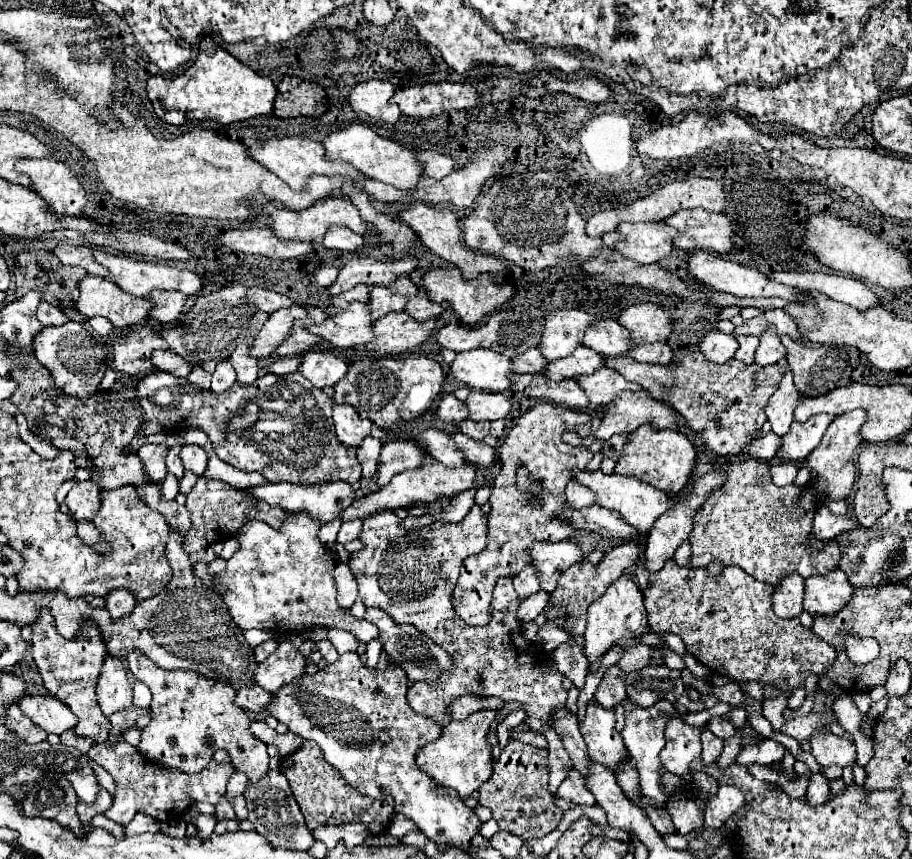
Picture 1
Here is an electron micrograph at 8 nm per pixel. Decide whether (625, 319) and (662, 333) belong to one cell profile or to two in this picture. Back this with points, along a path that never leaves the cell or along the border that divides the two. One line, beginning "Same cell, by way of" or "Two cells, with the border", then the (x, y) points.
Same cell, by way of (646, 321)

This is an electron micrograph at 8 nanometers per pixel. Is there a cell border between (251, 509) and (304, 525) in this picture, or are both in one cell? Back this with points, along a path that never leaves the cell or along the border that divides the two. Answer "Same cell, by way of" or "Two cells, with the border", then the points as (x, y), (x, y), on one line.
Two cells, with the border (235, 537), (244, 527), (244, 524), (254, 520), (266, 522), (272, 528), (280, 529), (291, 513)

